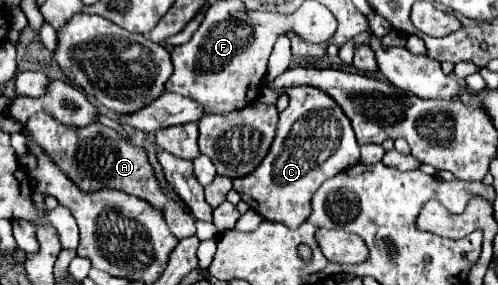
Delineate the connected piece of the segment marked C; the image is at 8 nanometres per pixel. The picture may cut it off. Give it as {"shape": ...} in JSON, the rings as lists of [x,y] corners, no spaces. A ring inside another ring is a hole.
{"shape":[[[299,86],[287,90],[287,94],[289,106],[279,114],[277,134],[267,156],[251,174],[233,180],[233,188],[263,218],[297,228],[311,216],[311,198],[317,188],[359,162],[359,144],[351,122],[325,92]]]}

